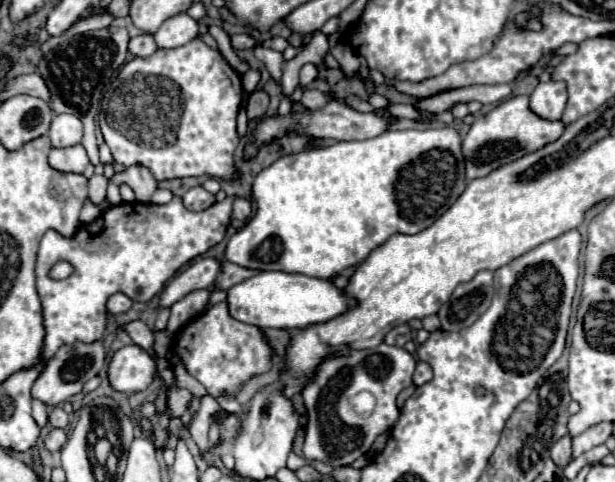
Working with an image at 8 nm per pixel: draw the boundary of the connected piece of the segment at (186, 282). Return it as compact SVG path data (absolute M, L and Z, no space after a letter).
M202 257L194 261L166 285L166 289L160 295L160 305L170 307L174 301L180 301L190 291L212 287L218 271L220 271L220 263L212 257Z

